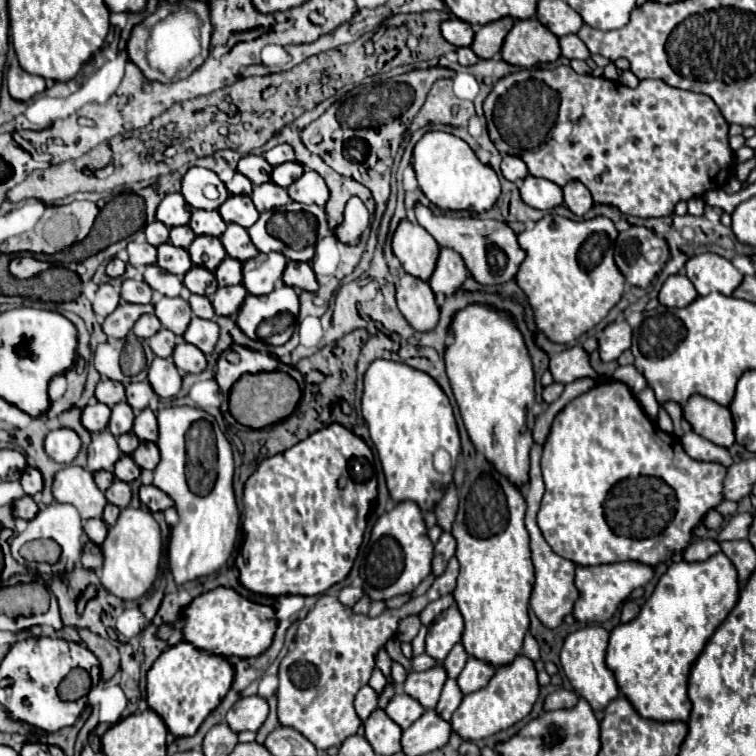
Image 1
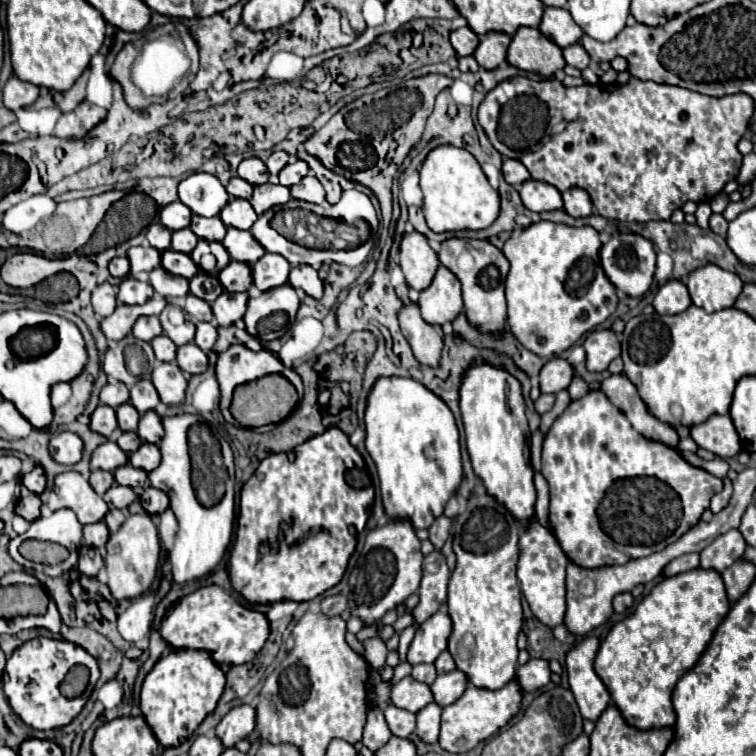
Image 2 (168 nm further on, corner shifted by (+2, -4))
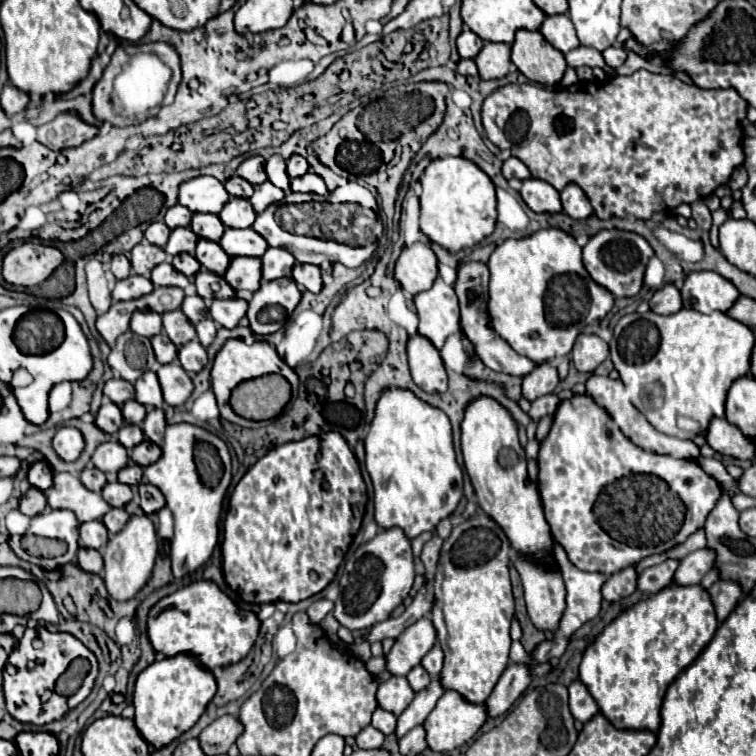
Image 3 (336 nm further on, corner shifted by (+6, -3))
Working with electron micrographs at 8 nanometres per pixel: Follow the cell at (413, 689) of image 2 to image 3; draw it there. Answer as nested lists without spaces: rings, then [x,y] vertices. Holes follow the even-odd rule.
[[[391,676],[389,680],[381,682],[375,694],[379,708],[393,712],[395,716],[399,716],[411,704],[413,696],[415,692],[411,690],[405,676]]]

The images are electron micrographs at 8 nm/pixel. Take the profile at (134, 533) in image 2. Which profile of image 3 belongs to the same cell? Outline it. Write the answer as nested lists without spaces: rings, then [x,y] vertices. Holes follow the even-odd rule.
[[[131,516],[127,526],[119,532],[113,534],[105,546],[103,560],[105,560],[105,586],[109,594],[115,600],[129,600],[133,598],[149,580],[155,558],[159,552],[159,542],[157,542],[157,532],[153,522],[147,516]]]

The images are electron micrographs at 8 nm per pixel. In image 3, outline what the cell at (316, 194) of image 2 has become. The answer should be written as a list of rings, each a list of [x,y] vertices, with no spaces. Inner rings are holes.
[[[307,172],[305,176],[293,178],[291,190],[293,192],[315,192],[315,194],[323,194],[323,196],[329,192],[323,178],[319,178],[319,174],[313,174],[313,172]]]

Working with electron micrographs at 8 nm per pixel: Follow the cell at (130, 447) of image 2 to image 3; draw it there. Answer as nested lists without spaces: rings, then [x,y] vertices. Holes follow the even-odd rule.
[[[123,424],[123,426],[119,428],[119,442],[121,442],[127,450],[131,450],[131,448],[137,446],[139,442],[143,442],[143,438],[145,438],[143,430],[141,430],[139,426],[135,426],[135,424]]]

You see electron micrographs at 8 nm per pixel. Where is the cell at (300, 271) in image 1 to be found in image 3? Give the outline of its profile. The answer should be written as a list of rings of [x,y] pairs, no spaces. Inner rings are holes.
[[[295,264],[293,278],[295,278],[297,284],[301,284],[303,288],[307,288],[313,294],[319,294],[321,288],[323,288],[319,266],[313,266],[313,264]]]

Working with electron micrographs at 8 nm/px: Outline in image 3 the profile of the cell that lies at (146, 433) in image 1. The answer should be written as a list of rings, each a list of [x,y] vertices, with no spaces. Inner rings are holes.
[[[151,408],[151,410],[147,412],[145,422],[143,422],[145,438],[149,438],[149,440],[151,440],[151,442],[155,442],[155,444],[161,444],[163,434],[165,434],[165,428],[167,428],[165,412],[163,412],[161,408]]]

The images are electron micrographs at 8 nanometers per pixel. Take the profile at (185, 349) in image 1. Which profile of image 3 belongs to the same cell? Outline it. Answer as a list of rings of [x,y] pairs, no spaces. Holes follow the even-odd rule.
[[[191,340],[179,348],[179,360],[187,372],[191,372],[191,374],[201,372],[203,366],[207,364],[207,352],[199,344],[199,340]]]

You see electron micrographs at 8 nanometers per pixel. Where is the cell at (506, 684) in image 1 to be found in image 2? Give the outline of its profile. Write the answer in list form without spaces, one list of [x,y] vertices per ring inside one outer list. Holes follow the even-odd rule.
[[[513,677],[503,689],[481,689],[481,687],[467,687],[463,697],[457,699],[453,705],[447,705],[441,715],[441,733],[439,745],[449,753],[467,753],[469,749],[477,747],[481,741],[495,735],[501,727],[505,727],[521,709],[523,689],[519,687],[519,679]]]

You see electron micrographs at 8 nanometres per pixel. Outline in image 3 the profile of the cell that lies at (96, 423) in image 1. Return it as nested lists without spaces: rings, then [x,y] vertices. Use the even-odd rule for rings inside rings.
[[[105,400],[97,412],[97,420],[95,424],[107,432],[107,434],[115,434],[121,424],[123,424],[123,414],[121,414],[121,408],[115,406],[111,400]]]

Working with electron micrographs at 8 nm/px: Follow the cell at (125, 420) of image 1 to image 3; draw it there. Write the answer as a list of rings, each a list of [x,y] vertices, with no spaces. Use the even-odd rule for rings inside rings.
[[[127,400],[121,410],[123,410],[123,418],[129,424],[137,424],[137,426],[143,424],[143,420],[145,420],[145,406],[139,404],[137,400]]]

